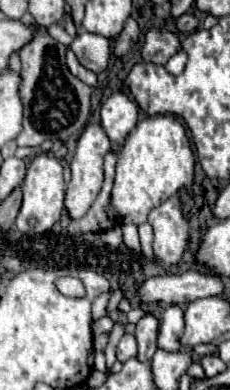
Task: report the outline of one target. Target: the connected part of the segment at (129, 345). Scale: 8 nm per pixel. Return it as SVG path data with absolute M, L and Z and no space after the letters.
M125 334L117 344L117 360L127 362L137 354L137 340L133 334Z

